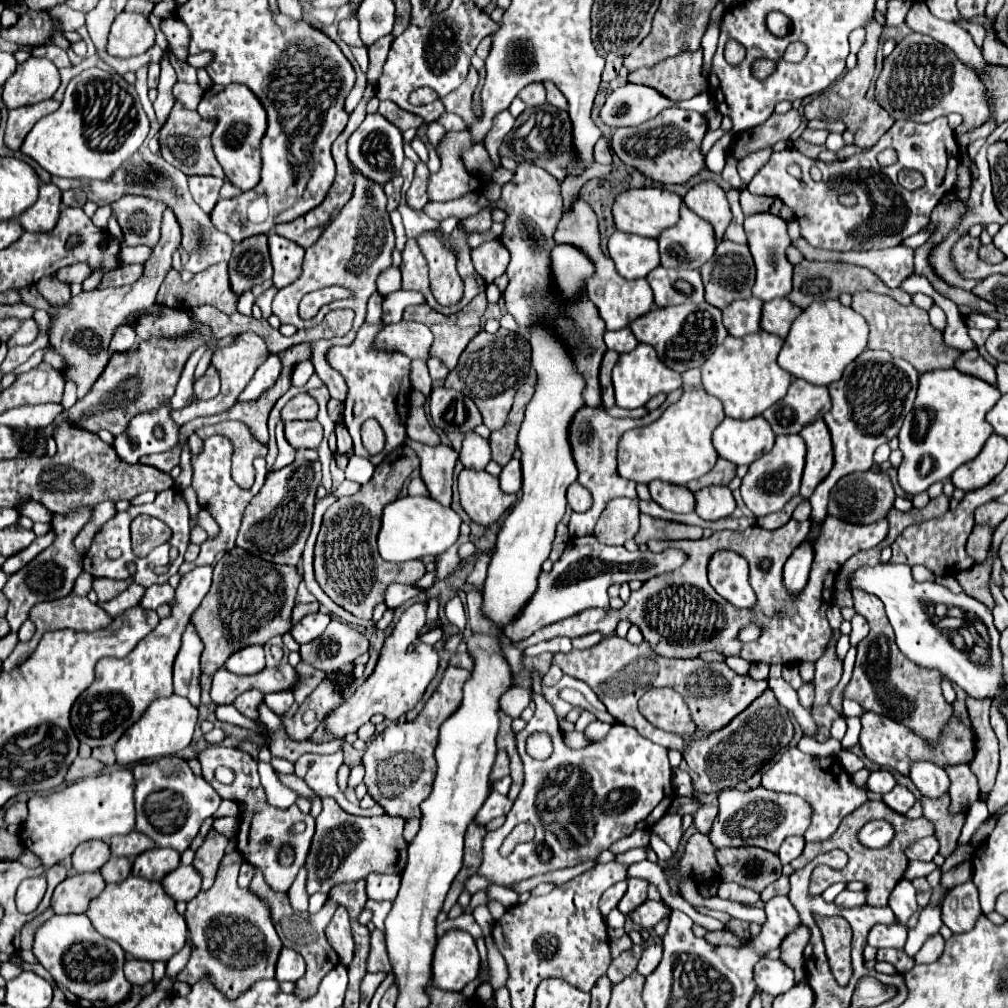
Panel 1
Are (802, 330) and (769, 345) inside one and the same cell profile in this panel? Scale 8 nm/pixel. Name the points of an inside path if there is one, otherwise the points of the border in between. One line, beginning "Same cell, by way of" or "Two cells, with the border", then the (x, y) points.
Two cells, with the border (785, 339), (785, 344), (778, 356), (778, 362), (785, 371), (791, 373), (792, 378)

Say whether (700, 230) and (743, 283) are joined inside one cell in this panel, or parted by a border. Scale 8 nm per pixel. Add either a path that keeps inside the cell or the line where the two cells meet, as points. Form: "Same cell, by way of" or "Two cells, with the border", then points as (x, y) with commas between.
Two cells, with the border (700, 270), (700, 268), (705, 263), (707, 263), (707, 261), (710, 261), (713, 258), (713, 255), (717, 250), (718, 244), (720, 243), (720, 240)

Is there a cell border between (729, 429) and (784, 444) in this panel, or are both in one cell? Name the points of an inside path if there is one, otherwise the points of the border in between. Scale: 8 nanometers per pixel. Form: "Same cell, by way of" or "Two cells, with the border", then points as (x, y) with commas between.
Two cells, with the border (749, 466), (753, 461), (771, 451), (774, 447), (776, 436)

